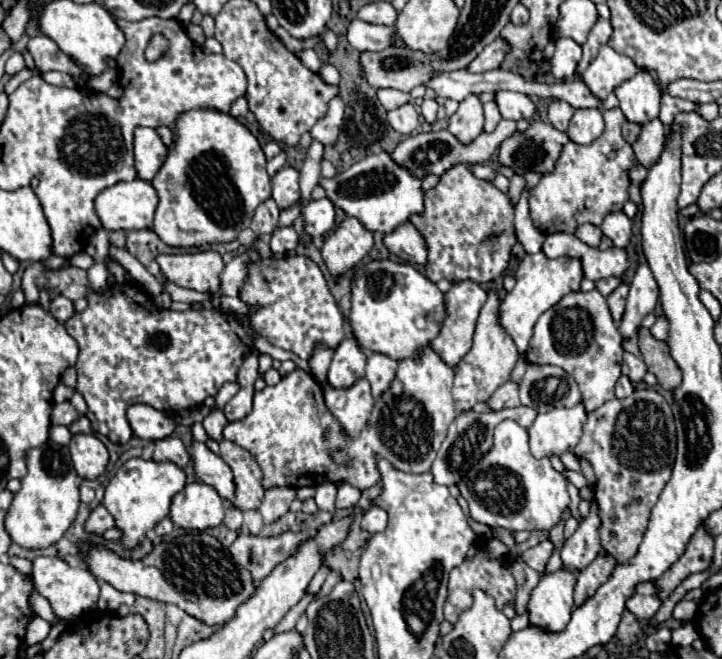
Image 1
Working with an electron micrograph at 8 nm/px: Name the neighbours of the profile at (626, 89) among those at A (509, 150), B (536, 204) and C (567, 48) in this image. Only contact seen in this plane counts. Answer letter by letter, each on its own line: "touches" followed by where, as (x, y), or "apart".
A: apart
B: touches (623, 113)
C: apart

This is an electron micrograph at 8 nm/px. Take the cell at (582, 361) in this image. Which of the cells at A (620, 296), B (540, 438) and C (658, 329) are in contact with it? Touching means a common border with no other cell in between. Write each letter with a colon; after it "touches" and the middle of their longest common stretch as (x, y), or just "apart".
A: touches (610, 311)
B: touches (584, 408)
C: apart

